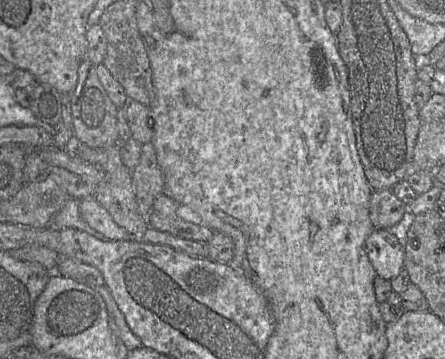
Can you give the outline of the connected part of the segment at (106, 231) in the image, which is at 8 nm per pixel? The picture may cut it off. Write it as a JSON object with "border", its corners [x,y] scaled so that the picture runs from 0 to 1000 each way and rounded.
{"border":[[[213,549],[184,554],[175,565],[187,613],[240,669],[276,671],[299,666],[254,613],[247,593],[220,565]]]}

